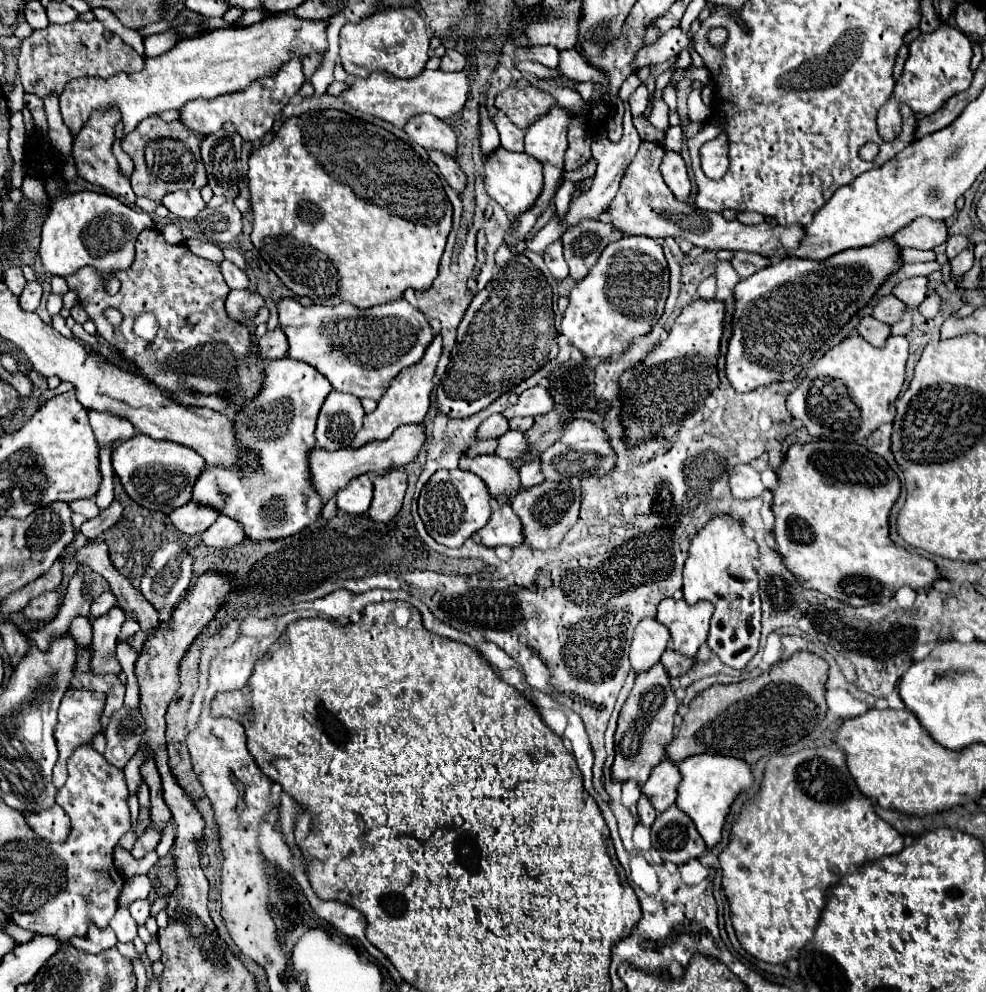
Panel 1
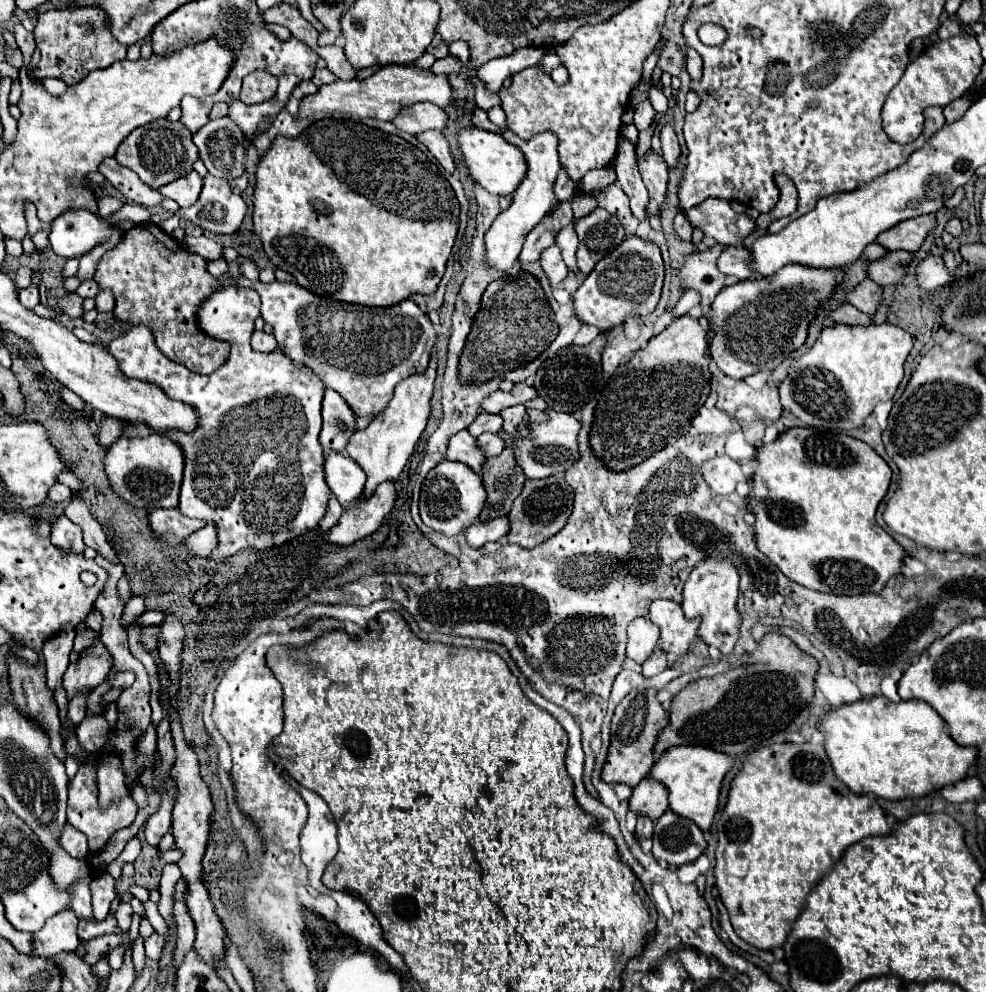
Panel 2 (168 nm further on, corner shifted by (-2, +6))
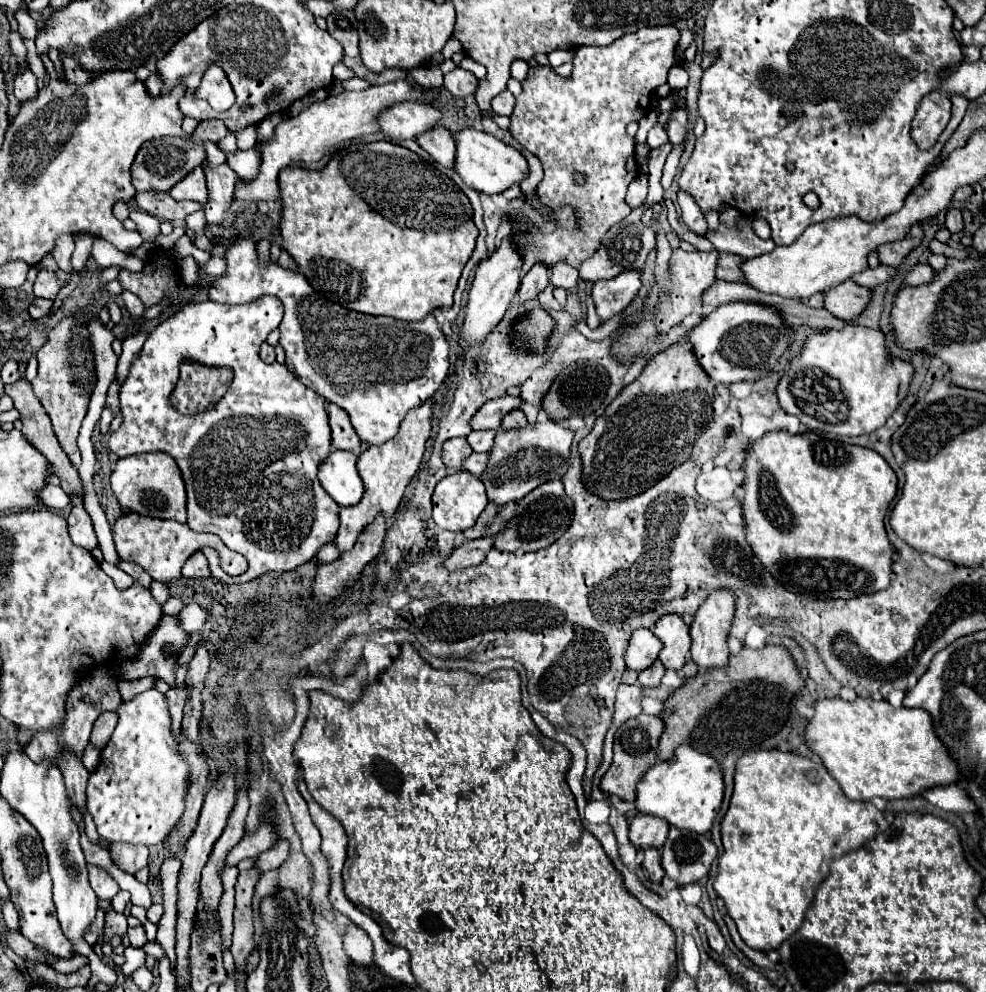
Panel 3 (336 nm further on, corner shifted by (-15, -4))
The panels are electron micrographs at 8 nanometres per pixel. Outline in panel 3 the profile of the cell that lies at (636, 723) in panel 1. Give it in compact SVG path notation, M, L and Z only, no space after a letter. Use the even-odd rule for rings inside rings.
M629 719L623 723L615 733L613 743L613 761L609 771L603 775L599 789L607 795L617 795L623 801L635 799L635 783L639 781L639 775L647 771L647 767L657 763L655 747L659 741L659 735L663 733L663 721L661 719Z

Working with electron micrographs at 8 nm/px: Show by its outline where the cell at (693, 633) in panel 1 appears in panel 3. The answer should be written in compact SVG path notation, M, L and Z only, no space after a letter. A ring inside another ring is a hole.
M665 615L655 623L653 633L663 643L659 651L659 661L665 669L681 669L687 661L687 653L691 647L689 627L683 623L679 615Z

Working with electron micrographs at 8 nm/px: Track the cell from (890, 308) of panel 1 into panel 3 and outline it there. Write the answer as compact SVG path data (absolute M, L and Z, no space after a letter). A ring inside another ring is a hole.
M847 279L845 283L825 291L823 307L831 311L835 317L847 321L855 319L869 305L869 301L871 301L871 291Z

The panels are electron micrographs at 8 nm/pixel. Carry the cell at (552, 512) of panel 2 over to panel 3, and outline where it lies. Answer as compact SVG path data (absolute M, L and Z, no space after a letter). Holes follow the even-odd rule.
M547 481L541 483L537 489L533 489L529 495L517 501L515 519L509 521L509 525L495 537L495 549L499 551L539 551L543 547L549 547L559 539L567 527L571 525L573 515L573 501L565 495L563 483L559 481Z

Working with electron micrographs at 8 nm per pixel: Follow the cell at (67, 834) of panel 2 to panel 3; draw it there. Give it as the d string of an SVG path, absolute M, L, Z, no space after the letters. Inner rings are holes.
M89 865L89 883L99 899L113 899L119 893L119 885L103 869Z

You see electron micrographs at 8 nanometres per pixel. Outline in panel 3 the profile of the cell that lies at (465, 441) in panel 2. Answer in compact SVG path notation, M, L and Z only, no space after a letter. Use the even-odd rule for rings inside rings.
M455 437L455 439L447 439L443 443L443 463L447 465L447 469L455 469L459 471L459 463L469 455L473 453L469 443L463 439L463 437Z

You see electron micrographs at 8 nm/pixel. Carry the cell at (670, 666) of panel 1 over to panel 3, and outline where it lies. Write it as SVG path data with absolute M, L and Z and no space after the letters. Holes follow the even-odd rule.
M655 661L651 667L639 671L639 679L637 679L637 681L639 681L639 685L643 685L643 687L657 687L663 675L665 675L663 665L661 665L659 661Z

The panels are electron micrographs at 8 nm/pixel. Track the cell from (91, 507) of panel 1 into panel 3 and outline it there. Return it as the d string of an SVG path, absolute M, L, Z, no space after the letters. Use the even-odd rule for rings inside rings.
M45 485L41 491L39 491L39 501L43 505L47 505L49 509L65 509L69 505L69 495L61 489L61 487L55 487L55 485Z

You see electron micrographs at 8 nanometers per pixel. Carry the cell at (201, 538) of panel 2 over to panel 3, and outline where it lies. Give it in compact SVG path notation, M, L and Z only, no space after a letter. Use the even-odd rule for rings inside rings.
M197 551L195 555L191 555L187 559L187 563L183 565L183 579L207 579L209 577L209 567L207 567L207 559L203 557L201 551Z

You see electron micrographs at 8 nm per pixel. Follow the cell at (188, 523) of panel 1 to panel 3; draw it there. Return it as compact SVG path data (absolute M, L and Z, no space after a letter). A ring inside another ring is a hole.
M125 513L115 521L113 541L115 541L115 549L117 549L121 559L141 565L155 581L179 579L183 563L195 551L199 551L199 547L211 547L215 551L219 551L221 553L219 555L221 557L221 569L225 573L239 575L239 573L245 573L249 565L240 553L232 551L232 554L227 554L229 553L227 547L223 545L223 541L217 535L207 535L207 533L199 535L199 533L191 531L187 525L181 525L175 521L165 521L165 519L155 519L155 517L143 517L139 513Z

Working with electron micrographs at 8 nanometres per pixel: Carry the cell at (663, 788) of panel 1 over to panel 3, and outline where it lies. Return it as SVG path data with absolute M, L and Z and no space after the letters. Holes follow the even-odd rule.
M635 815L629 825L629 841L635 849L659 849L665 843L667 831L669 827L661 819L651 819L649 815Z

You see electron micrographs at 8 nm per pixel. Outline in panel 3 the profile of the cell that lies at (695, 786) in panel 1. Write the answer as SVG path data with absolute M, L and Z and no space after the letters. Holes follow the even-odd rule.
M681 745L675 749L669 761L655 763L639 779L635 811L665 819L671 827L677 829L709 833L719 813L721 801L723 801L723 775L719 763L713 757L699 753L689 745Z

